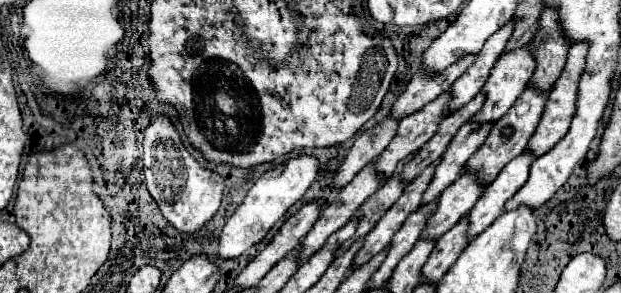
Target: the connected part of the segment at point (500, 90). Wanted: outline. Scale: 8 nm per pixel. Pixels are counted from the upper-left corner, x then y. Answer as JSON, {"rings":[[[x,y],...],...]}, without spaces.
{"rings":[[[521,46],[521,50],[503,52],[497,60],[487,84],[483,86],[487,100],[483,108],[473,116],[473,120],[489,122],[501,118],[527,88],[529,78],[533,76],[533,54],[529,54],[529,46]]]}

